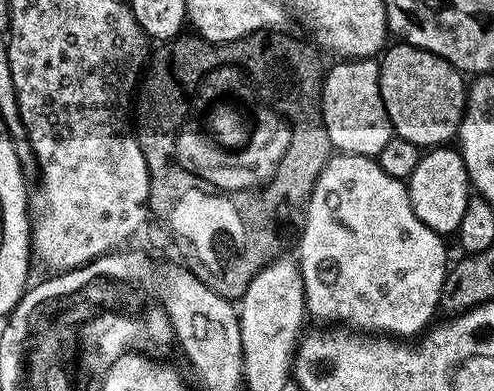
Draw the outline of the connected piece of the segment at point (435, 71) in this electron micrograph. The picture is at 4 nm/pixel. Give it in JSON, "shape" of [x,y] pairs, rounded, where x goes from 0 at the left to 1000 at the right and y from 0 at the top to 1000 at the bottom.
{"shape":[[[822,110],[796,115],[773,138],[767,156],[767,220],[798,348],[828,355],[828,366],[850,376],[897,376],[919,363],[929,338],[929,320],[937,309],[937,286],[945,281],[947,210],[939,189],[919,176],[901,151],[864,136],[856,125]]]}

